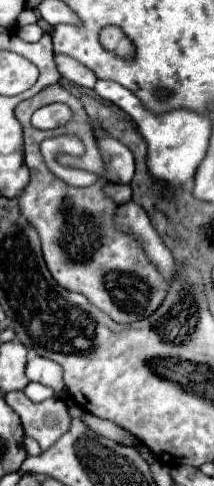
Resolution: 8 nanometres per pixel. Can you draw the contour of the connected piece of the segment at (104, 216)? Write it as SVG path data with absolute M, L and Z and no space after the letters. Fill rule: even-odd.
M54 83L44 87L38 95L28 101L22 101L16 107L16 119L24 127L24 157L30 169L30 183L20 195L20 213L28 219L30 225L40 235L44 261L56 279L56 283L68 291L82 293L92 305L110 315L116 323L132 323L144 317L150 317L166 297L166 283L156 267L146 259L142 247L130 237L114 229L112 215L116 203L110 201L102 193L104 179L98 179L90 187L72 187L62 179L56 179L42 161L40 143L44 137L56 137L62 133L74 133L82 139L88 155L86 171L102 171L102 159L96 147L96 139L92 135L92 123L82 107L82 103L70 95L62 85ZM48 103L66 103L72 109L72 119L64 127L56 127L52 131L34 129L30 117L36 109Z

